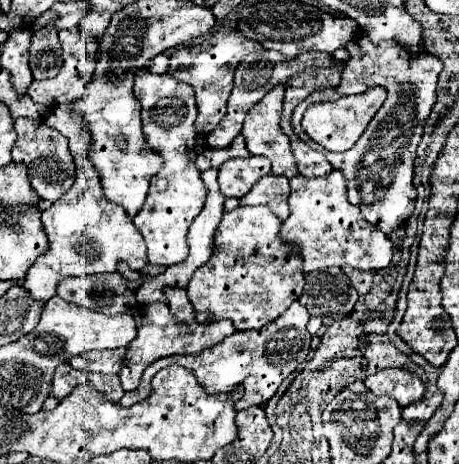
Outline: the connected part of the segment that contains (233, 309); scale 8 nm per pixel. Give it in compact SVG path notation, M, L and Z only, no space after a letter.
M238 207L230 213L224 213L214 235L214 245L218 247L218 253L212 255L210 261L194 273L186 289L198 321L206 323L210 317L226 317L234 323L238 331L262 329L266 323L278 319L278 315L282 315L290 307L290 303L302 295L302 257L298 257L296 245L286 245L286 241L278 237L280 227L282 221L268 207Z

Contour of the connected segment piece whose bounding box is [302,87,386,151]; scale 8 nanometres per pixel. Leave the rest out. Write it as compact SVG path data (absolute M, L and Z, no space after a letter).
M372 87L366 93L342 97L342 99L332 101L332 103L320 103L320 105L314 103L304 113L302 127L310 135L312 141L320 143L328 151L346 151L360 139L360 135L364 133L364 127L376 115L376 111L382 107L384 99L386 99L386 89L384 87Z

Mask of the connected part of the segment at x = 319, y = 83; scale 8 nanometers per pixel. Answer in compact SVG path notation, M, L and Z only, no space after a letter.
M320 69L320 71L310 71L310 73L300 73L286 85L286 99L284 99L284 111L282 111L282 129L286 133L292 133L292 139L298 139L292 131L290 117L292 111L300 101L304 101L308 95L314 91L322 91L328 87L338 87L340 85L340 73L336 69Z

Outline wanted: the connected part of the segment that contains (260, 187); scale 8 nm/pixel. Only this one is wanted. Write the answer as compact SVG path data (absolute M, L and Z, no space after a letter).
M266 175L262 181L254 185L250 193L288 193L290 195L290 185L286 177L276 177L276 175Z

